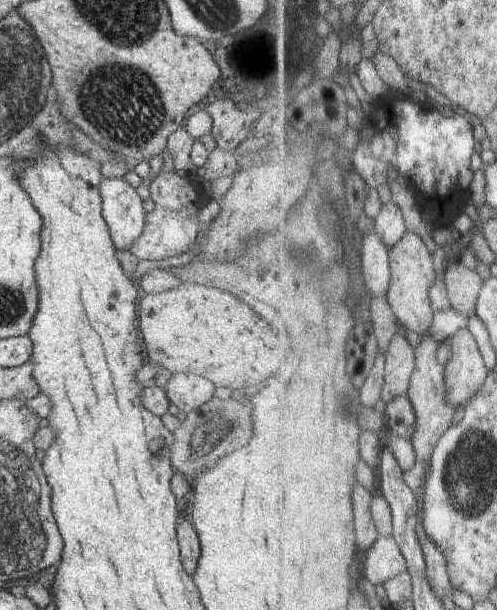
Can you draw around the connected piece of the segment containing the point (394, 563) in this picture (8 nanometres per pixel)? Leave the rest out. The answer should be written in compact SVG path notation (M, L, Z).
M381 536L368 553L366 576L381 590L386 582L409 571L408 558L395 536Z

